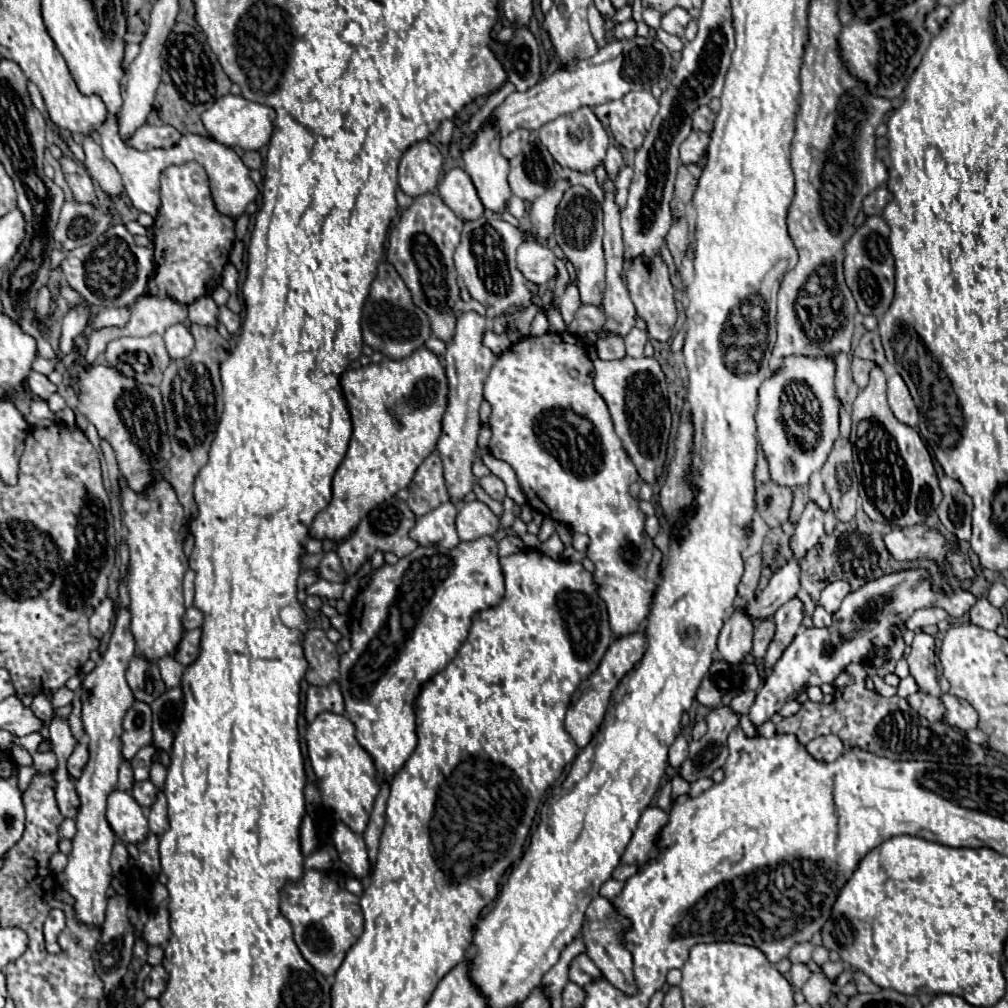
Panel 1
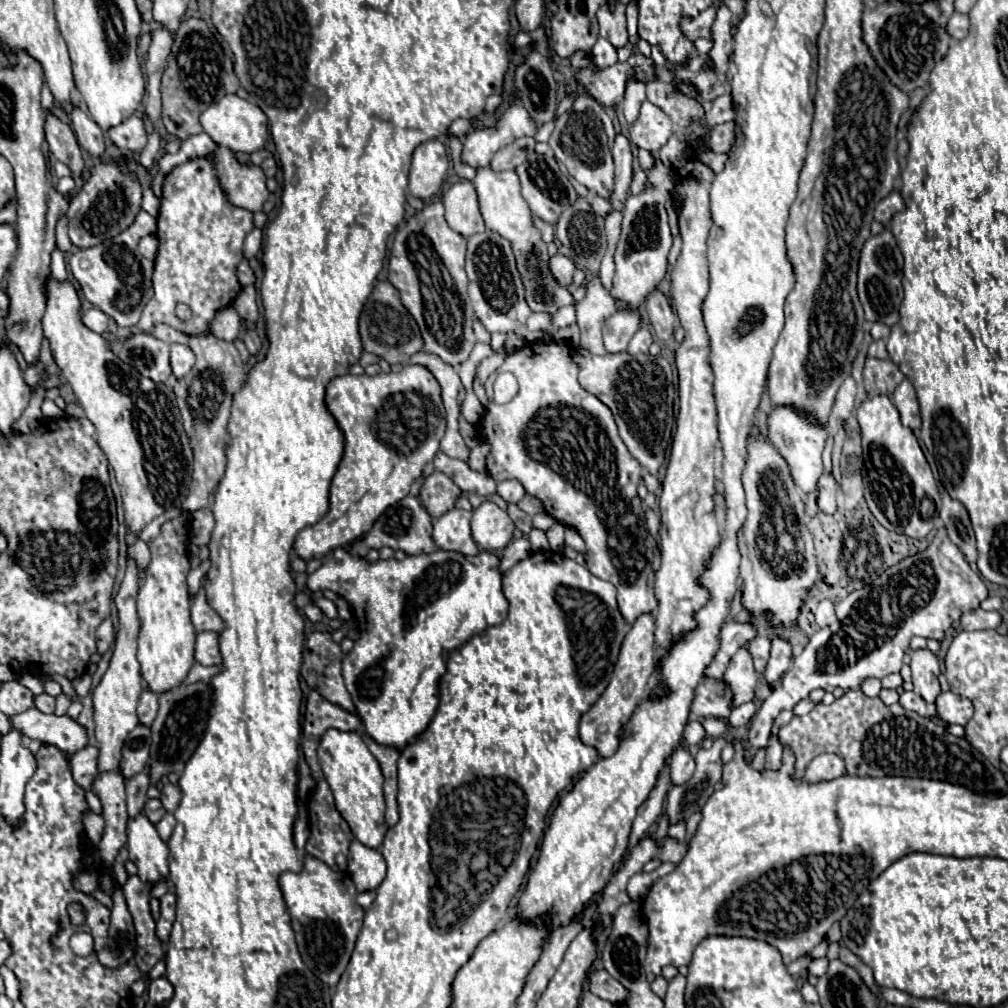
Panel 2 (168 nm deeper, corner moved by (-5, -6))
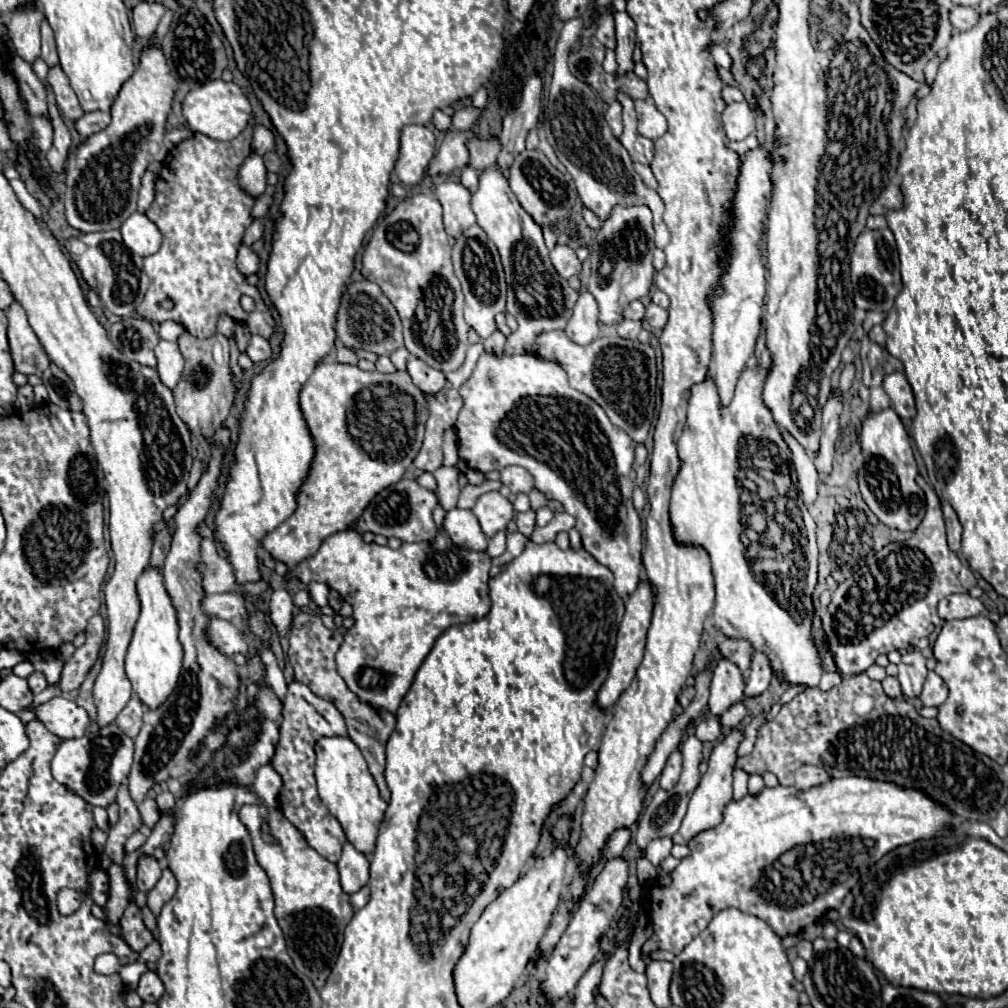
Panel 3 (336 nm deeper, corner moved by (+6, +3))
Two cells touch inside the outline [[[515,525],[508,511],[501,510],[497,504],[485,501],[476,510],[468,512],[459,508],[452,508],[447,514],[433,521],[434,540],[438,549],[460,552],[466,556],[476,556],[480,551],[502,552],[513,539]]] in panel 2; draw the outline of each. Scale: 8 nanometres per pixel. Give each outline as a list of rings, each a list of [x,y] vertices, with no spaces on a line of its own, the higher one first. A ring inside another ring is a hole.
[[[485,501],[473,510],[471,532],[481,551],[502,552],[513,539],[515,525],[508,511]]]
[[[452,508],[447,514],[433,521],[434,540],[438,549],[460,552],[466,556],[480,554],[481,548],[476,545],[471,532],[473,511]]]

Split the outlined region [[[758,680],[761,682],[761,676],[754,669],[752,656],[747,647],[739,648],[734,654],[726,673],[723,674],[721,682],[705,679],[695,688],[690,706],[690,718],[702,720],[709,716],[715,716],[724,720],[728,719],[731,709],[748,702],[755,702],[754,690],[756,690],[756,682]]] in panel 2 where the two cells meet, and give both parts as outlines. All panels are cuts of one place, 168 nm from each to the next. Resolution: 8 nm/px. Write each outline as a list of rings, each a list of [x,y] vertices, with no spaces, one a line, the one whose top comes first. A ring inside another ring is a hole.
[[[747,647],[739,648],[722,679],[725,689],[729,690],[731,709],[755,702],[754,690],[758,680],[761,682],[761,676],[754,669]]]
[[[702,680],[695,688],[690,713],[690,718],[694,720],[702,720],[709,716],[728,719],[731,713],[730,695],[729,690],[725,689],[724,681]]]

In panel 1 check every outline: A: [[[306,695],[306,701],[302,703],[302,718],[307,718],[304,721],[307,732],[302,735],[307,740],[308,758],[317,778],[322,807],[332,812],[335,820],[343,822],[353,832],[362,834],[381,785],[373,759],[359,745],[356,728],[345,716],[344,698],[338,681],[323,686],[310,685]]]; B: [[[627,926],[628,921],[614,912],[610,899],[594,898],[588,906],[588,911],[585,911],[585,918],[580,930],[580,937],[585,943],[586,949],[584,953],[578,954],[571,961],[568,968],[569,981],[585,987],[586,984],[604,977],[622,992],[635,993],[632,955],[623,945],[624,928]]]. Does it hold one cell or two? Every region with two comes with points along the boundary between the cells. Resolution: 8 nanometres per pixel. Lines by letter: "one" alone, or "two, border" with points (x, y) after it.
A: two, border (344, 713), (327, 710), (321, 711), (305, 724)
B: two, border (583, 953), (593, 962), (602, 976)

